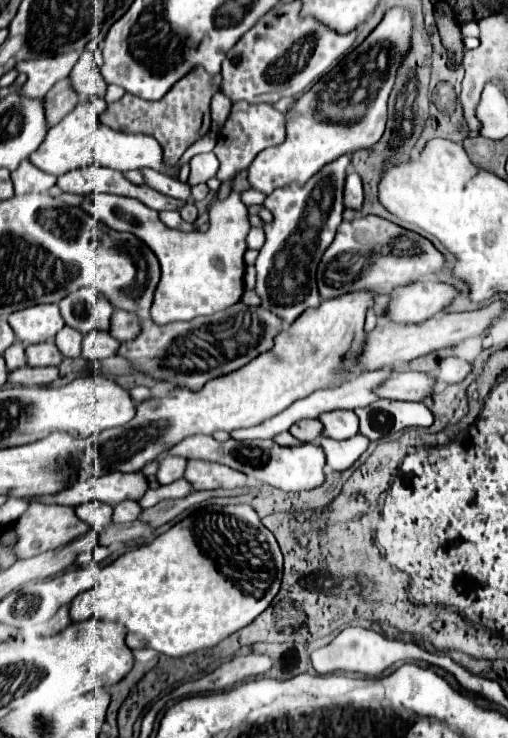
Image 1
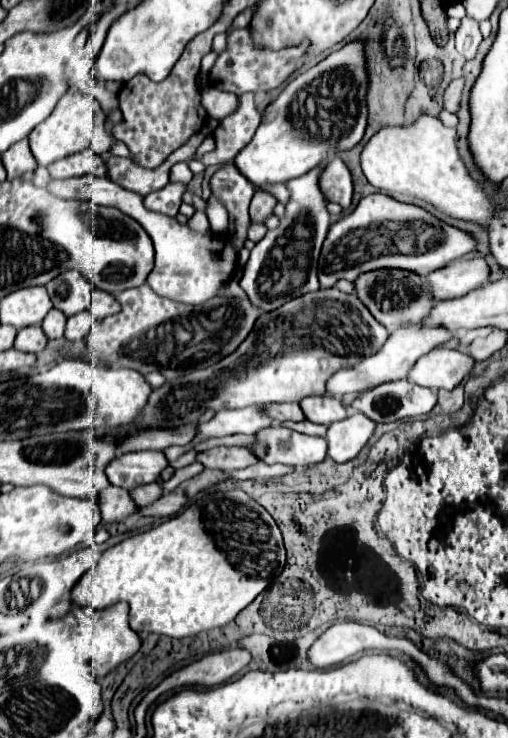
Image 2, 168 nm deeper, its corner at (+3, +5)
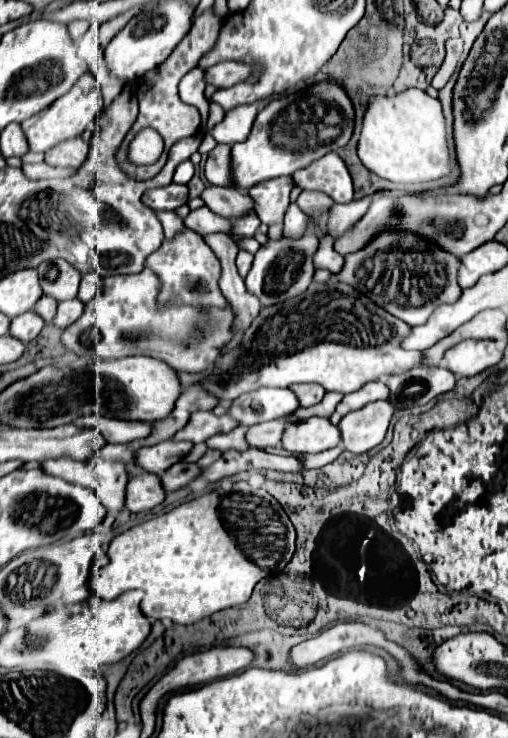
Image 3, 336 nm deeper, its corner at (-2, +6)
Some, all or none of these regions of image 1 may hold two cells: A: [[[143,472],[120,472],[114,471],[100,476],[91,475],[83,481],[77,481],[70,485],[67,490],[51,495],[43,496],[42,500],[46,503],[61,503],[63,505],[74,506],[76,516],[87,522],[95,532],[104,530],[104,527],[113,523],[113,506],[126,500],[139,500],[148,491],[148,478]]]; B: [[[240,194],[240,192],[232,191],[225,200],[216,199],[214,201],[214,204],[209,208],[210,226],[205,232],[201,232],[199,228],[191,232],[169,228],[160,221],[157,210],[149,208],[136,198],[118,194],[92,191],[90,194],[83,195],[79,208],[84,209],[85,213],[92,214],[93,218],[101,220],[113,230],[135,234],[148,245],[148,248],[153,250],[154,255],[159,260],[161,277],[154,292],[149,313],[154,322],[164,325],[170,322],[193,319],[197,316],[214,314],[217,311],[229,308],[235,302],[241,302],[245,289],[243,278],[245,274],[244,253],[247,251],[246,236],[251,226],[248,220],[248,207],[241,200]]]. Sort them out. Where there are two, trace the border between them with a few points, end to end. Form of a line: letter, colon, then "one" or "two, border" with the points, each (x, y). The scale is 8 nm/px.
A: two, border (112, 506), (97, 498), (79, 503), (75, 507)
B: one

